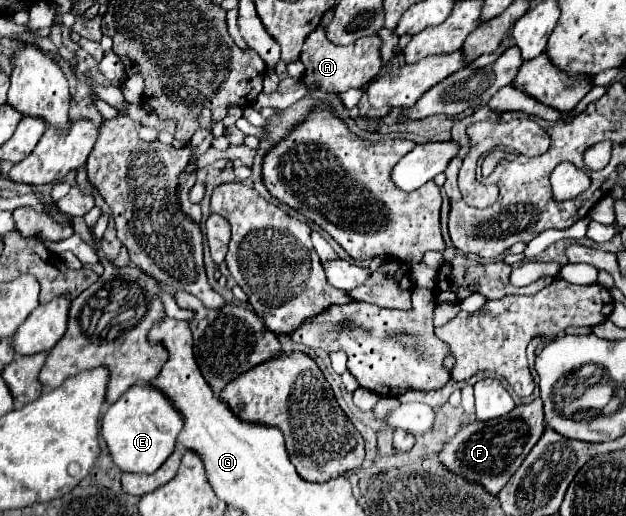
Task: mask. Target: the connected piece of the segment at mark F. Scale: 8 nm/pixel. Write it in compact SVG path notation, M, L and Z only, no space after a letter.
M533 400L531 404L517 406L513 412L493 418L489 422L473 420L465 424L439 452L439 460L443 466L465 478L471 484L479 484L487 494L499 494L499 490L509 482L509 478L517 472L521 462L527 458L527 454L533 450L533 446L539 442L539 438L545 432L543 422L543 406L541 400Z

